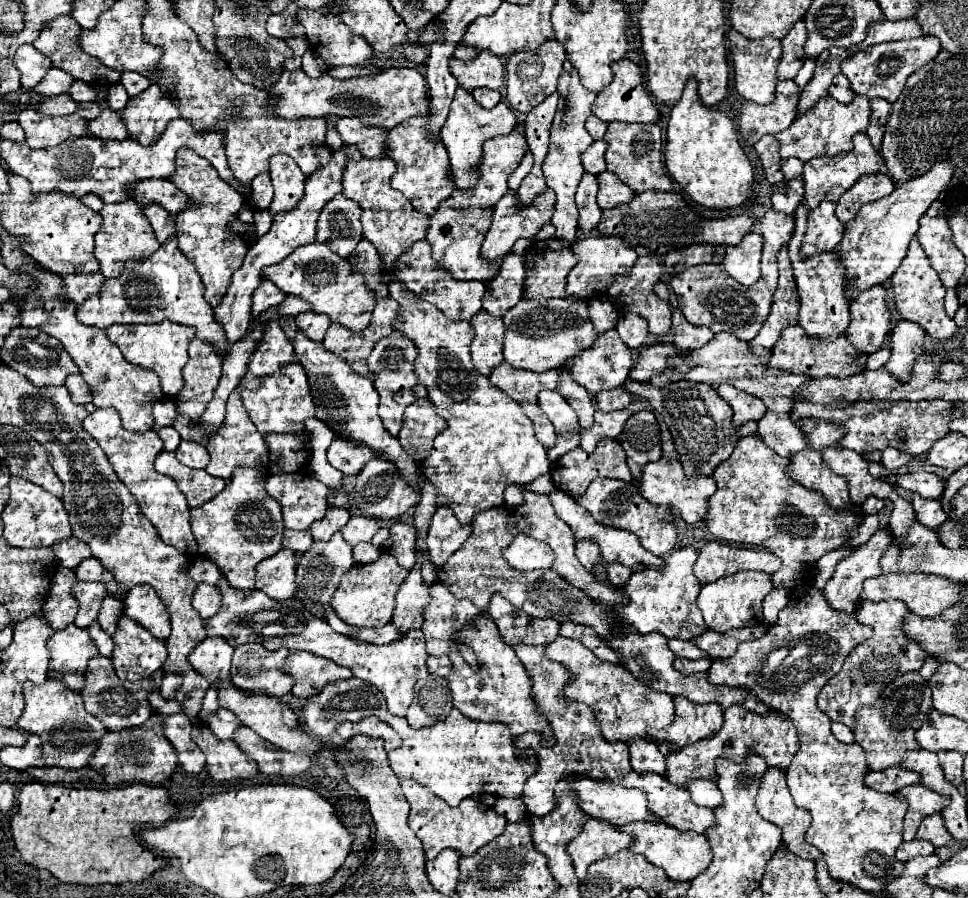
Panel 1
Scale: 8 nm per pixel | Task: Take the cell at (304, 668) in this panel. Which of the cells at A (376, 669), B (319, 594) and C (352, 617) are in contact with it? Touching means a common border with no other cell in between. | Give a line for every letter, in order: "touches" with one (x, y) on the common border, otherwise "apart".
A: touches (324, 658)
B: apart
C: apart

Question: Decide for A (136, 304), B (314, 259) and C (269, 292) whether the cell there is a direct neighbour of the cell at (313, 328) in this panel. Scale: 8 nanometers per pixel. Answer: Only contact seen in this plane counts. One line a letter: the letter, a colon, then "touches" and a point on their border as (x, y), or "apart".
A: apart
B: touches (324, 314)
C: apart

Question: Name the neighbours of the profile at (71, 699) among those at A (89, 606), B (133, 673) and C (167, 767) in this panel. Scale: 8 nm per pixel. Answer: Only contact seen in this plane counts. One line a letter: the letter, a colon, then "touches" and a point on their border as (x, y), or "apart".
A: apart
B: apart
C: touches (97, 747)

